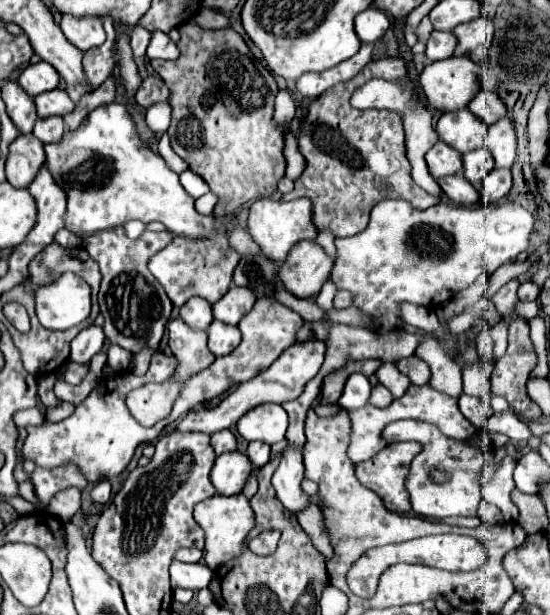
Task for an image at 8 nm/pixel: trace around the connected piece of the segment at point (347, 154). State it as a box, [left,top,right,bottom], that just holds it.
[283,58,439,236]

